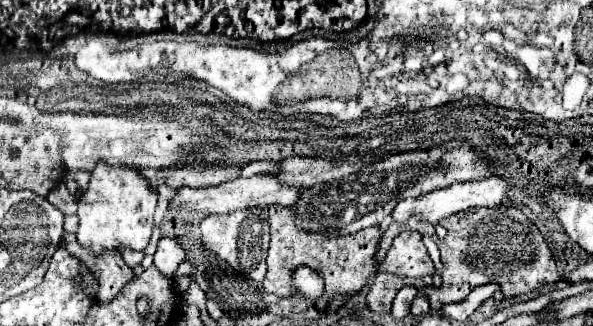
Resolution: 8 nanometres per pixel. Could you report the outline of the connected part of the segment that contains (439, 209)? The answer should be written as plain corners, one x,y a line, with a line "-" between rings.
490,176
486,180
480,180
480,182
462,182
462,184
452,184
448,188
442,188
442,190
434,190
430,194
424,194
424,196
418,196
418,198
408,198
408,200
400,200
394,210
392,210
392,218
394,222
398,224
406,224
408,218
416,216
416,218
422,218
426,222
430,222
432,226
438,226
438,222
446,216
452,216
452,214
458,214
458,212
466,212
470,208
476,208
476,206
498,206
506,200
506,190
510,188
510,180
506,178
496,178
496,176

